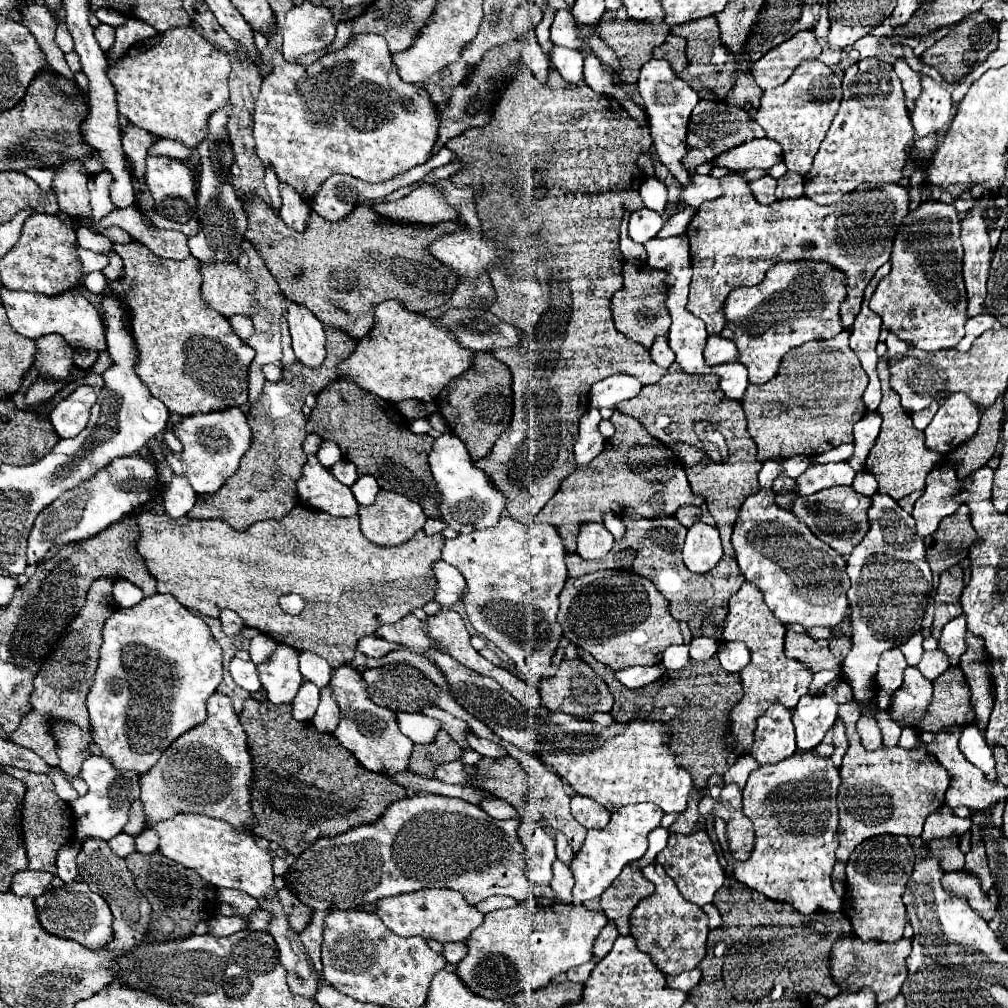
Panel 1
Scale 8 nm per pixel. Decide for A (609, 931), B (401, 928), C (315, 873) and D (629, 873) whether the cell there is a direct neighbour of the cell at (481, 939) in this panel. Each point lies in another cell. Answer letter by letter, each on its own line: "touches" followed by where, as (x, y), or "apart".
A: touches (596, 938)
B: touches (475, 927)
C: touches (543, 896)
D: touches (605, 915)

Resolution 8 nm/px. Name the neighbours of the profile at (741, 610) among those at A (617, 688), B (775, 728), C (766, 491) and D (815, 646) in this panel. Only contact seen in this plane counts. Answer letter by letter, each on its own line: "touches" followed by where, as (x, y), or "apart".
A: touches (730, 712)
B: touches (761, 715)
C: touches (765, 603)
D: touches (794, 658)

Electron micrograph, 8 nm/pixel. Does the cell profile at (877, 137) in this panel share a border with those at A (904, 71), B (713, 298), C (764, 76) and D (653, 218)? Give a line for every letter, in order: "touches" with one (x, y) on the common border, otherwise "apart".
A: touches (900, 80)
B: touches (822, 204)
C: apart
D: apart

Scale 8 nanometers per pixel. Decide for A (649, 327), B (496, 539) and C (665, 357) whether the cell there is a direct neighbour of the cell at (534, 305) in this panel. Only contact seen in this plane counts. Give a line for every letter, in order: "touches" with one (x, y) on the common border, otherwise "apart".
A: touches (612, 314)
B: touches (518, 520)
C: touches (656, 363)

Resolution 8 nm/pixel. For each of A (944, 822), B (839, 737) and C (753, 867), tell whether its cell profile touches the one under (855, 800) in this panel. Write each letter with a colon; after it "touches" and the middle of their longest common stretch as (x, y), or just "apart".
A: touches (928, 816)
B: touches (846, 737)
C: touches (837, 814)

